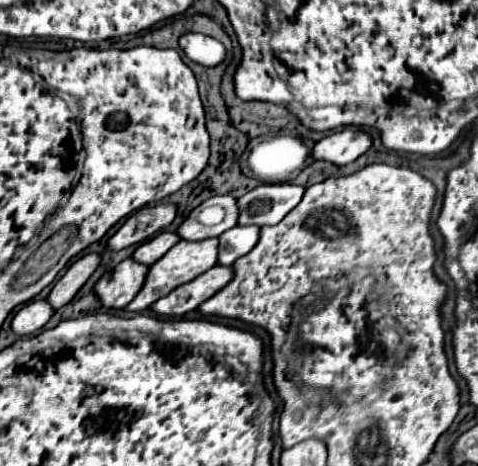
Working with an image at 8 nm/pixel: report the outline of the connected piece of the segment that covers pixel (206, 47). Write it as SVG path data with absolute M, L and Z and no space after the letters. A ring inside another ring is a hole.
M186 32L186 34L180 36L178 44L190 60L194 60L194 62L198 62L206 68L218 66L226 56L224 46L218 40L214 40L212 36L206 36L206 34Z

